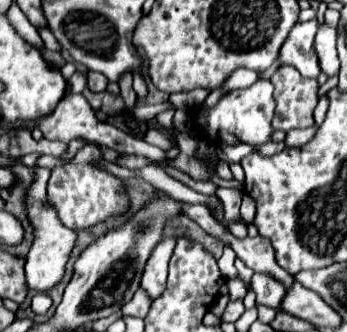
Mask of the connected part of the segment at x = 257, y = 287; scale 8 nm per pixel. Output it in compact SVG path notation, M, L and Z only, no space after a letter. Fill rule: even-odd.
M253 274L251 288L257 294L259 306L267 306L267 308L273 308L275 312L283 312L281 304L285 298L285 288L281 282L277 282L275 278L271 278L267 274Z

